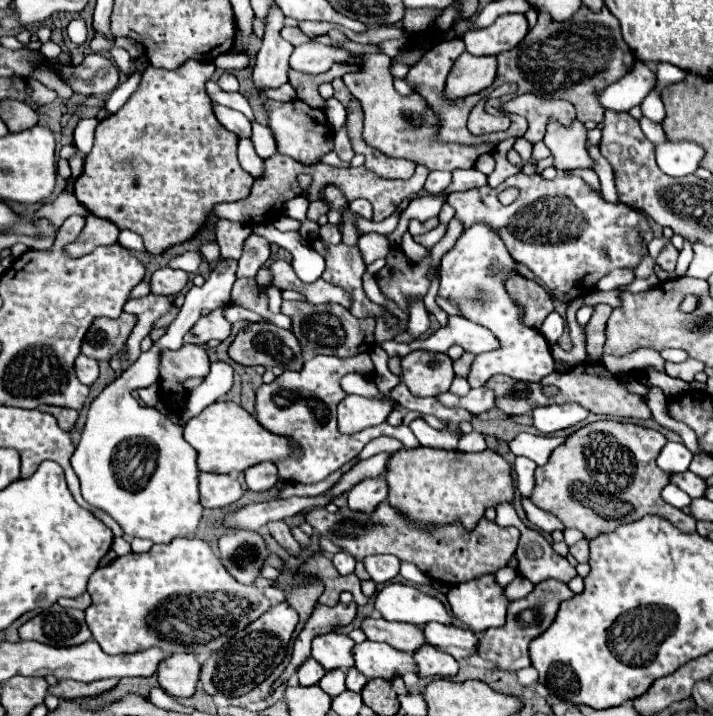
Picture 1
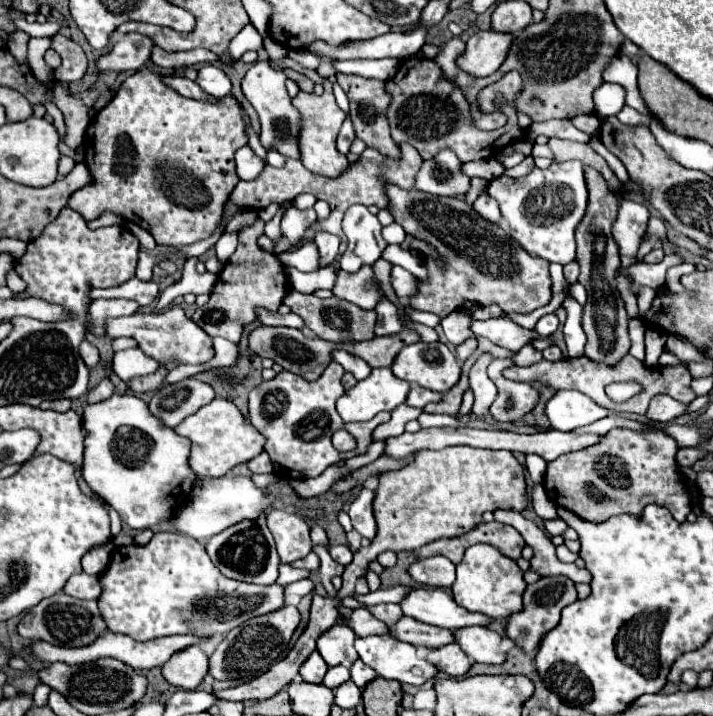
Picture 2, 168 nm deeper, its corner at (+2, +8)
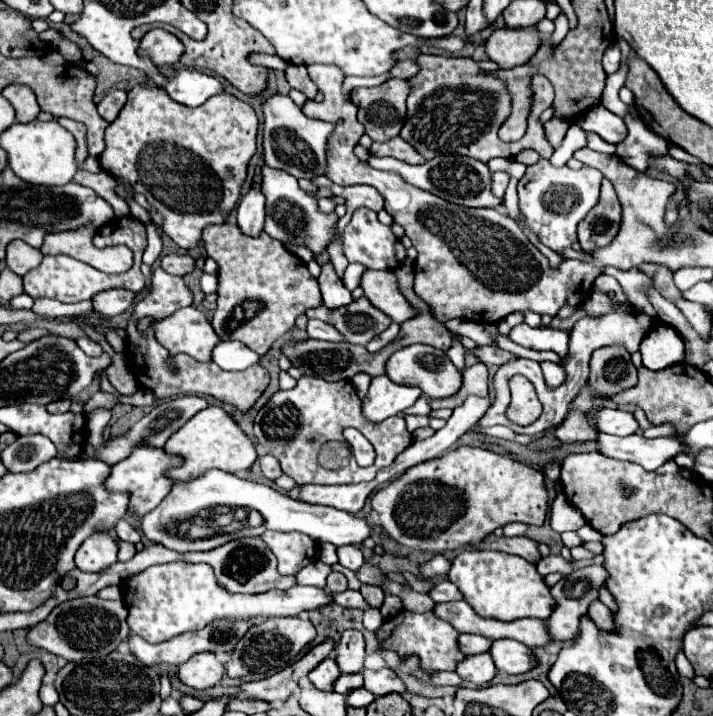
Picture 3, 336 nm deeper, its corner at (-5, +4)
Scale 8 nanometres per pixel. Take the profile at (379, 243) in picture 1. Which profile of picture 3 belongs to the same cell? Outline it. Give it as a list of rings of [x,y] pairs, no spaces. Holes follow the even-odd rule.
[[[367,270],[361,280],[361,288],[365,296],[385,312],[393,322],[403,324],[405,320],[417,316],[417,310],[409,306],[407,298],[399,290],[399,282],[395,272],[391,270]]]

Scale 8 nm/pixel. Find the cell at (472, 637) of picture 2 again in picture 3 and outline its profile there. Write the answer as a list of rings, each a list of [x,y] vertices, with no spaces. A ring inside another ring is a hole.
[[[495,640],[491,654],[497,670],[507,674],[525,674],[539,666],[539,660],[533,656],[531,648],[517,640]]]

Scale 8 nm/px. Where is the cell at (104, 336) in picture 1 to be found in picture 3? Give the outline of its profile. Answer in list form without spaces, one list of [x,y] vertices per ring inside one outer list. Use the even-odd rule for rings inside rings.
[[[111,288],[111,290],[103,290],[103,292],[95,294],[91,300],[93,300],[95,312],[111,318],[111,316],[125,312],[133,304],[133,298],[135,298],[135,294],[125,288]]]

